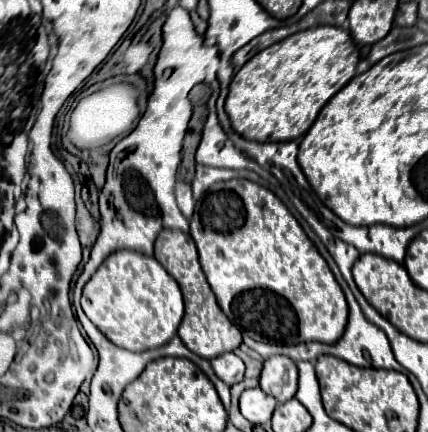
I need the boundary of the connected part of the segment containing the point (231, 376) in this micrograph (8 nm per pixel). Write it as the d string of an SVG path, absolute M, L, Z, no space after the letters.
M226 352L216 356L214 360L210 360L216 376L226 382L228 386L240 382L244 378L244 362L234 354L234 352Z

